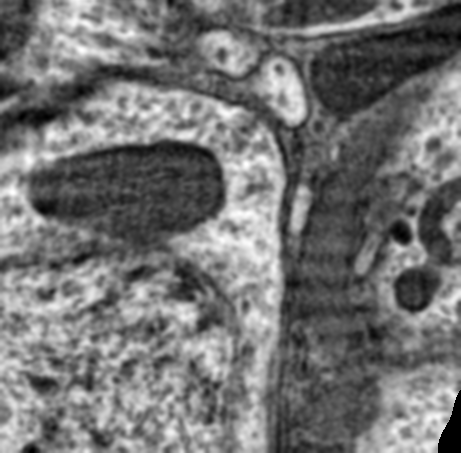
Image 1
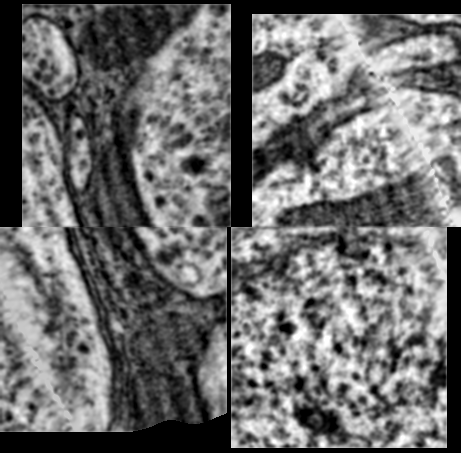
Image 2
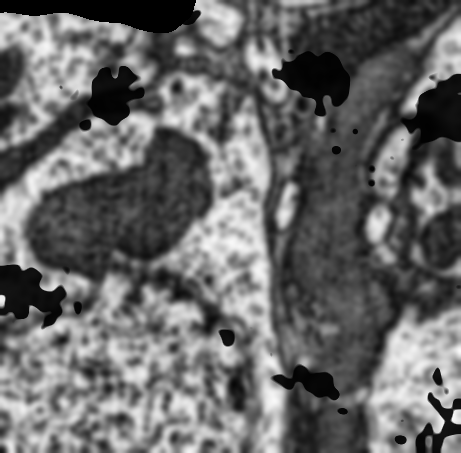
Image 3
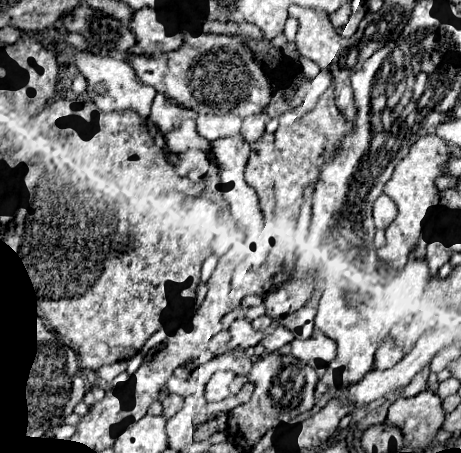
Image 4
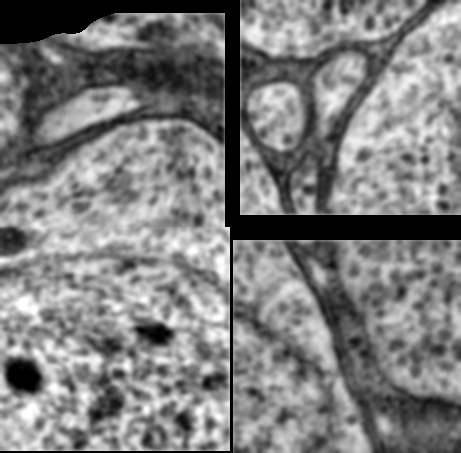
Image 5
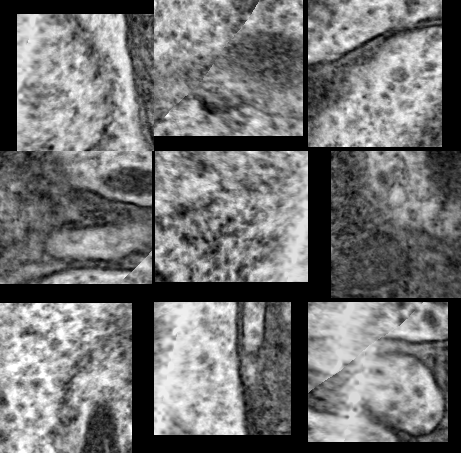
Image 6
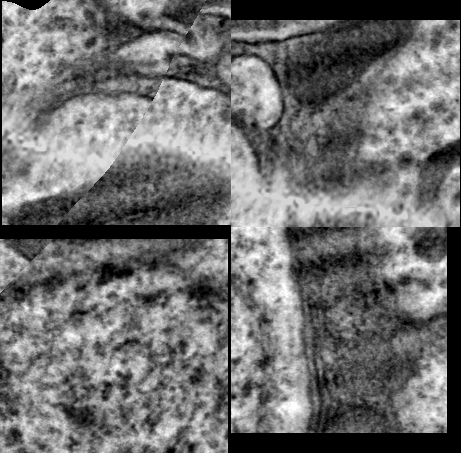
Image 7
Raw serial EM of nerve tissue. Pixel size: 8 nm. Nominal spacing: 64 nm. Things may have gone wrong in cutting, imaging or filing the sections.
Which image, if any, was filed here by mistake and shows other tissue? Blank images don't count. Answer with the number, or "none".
4

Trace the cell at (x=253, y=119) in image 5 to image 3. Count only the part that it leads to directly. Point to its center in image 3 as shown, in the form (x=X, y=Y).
(x=260, y=56)

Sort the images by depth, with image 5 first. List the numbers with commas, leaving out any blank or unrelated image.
5, 6, 2, 7, 1, 3

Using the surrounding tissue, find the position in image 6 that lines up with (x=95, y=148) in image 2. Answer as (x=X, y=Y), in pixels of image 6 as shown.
(x=269, y=319)

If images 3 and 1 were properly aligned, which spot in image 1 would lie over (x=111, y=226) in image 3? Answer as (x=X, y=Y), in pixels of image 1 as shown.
(x=128, y=189)

